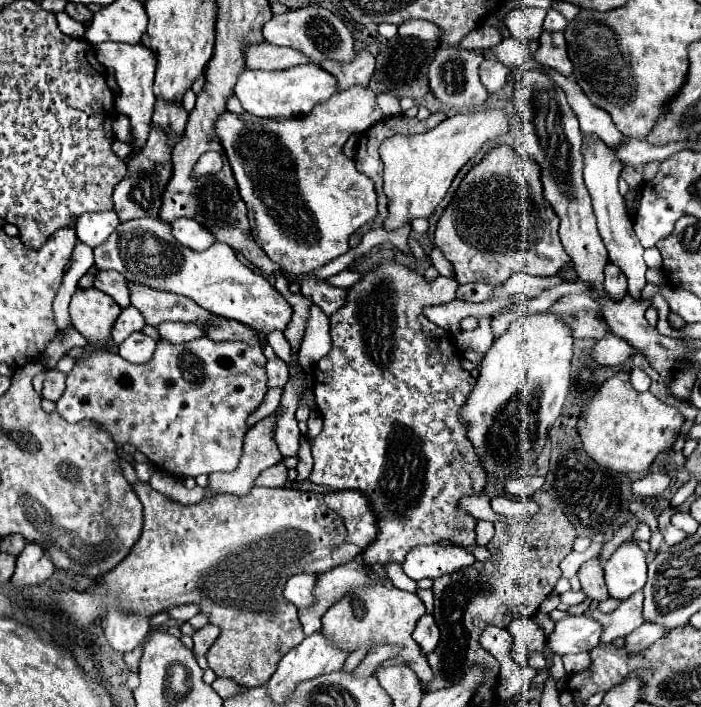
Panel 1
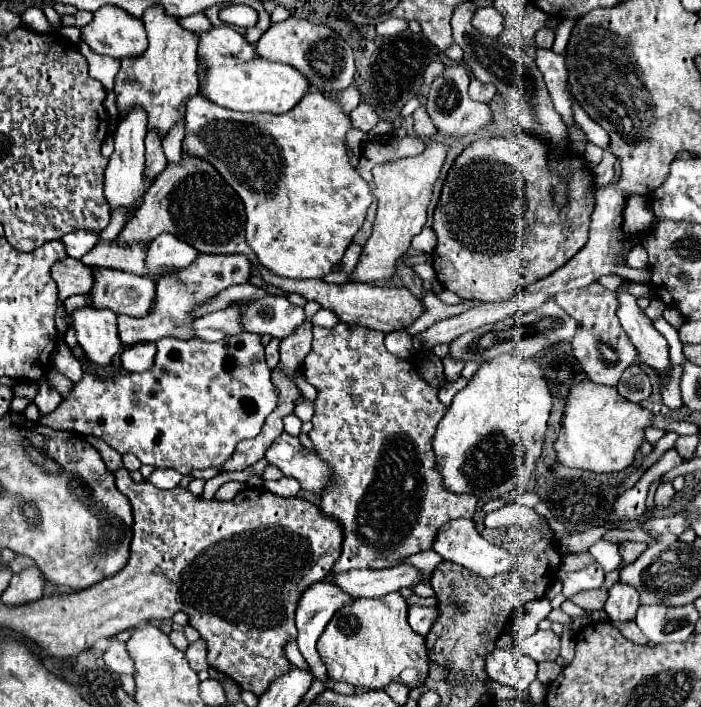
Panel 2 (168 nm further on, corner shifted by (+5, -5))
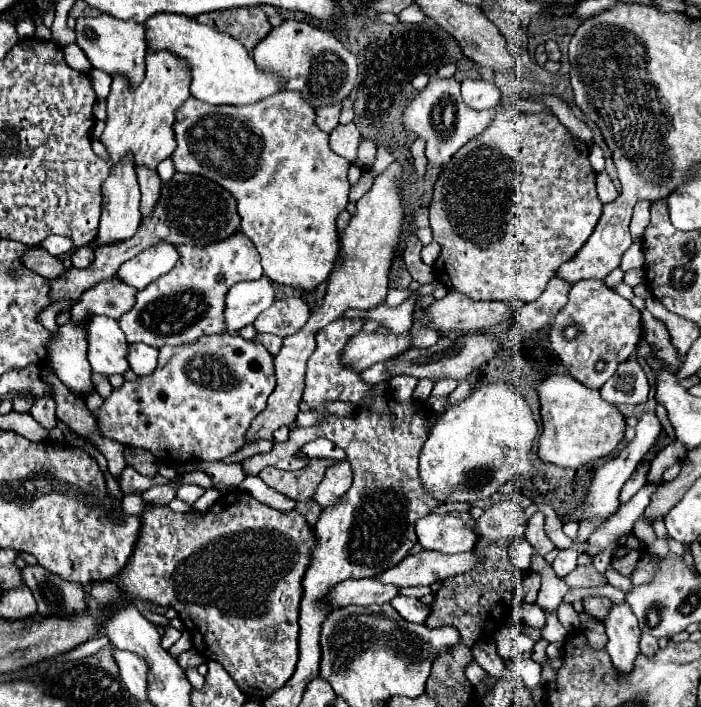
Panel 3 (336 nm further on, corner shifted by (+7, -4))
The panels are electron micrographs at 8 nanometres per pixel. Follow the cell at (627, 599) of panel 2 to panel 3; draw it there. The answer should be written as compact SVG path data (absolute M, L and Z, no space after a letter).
M614 604L610 616L604 620L608 644L606 650L610 654L612 666L618 676L626 676L634 670L634 660L640 654L638 642L640 642L640 628L636 616L632 616L632 610L628 604Z

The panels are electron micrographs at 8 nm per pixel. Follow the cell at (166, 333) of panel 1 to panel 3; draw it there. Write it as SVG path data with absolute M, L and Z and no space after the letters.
M262 276L252 282L238 282L230 288L226 296L226 330L238 334L240 328L252 324L260 312L272 306L274 288L268 276Z

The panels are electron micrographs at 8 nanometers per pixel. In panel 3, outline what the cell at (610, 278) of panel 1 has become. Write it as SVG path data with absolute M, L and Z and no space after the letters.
M578 280L572 284L568 304L556 314L548 338L570 376L598 390L616 372L618 364L626 362L636 352L642 340L640 312L626 298L612 292L604 280Z

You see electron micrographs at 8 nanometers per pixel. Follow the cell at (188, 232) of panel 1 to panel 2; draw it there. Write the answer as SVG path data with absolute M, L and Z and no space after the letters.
M160 233L148 245L146 265L150 271L158 269L160 265L172 267L172 269L184 269L192 265L196 257L198 257L198 251L192 245L180 241L172 233Z

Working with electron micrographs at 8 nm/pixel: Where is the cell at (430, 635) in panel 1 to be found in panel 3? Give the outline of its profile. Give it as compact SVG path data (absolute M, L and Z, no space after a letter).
M396 596L392 602L390 602L396 612L406 618L408 622L424 622L428 618L428 606L422 604L418 598L410 598L410 596Z

